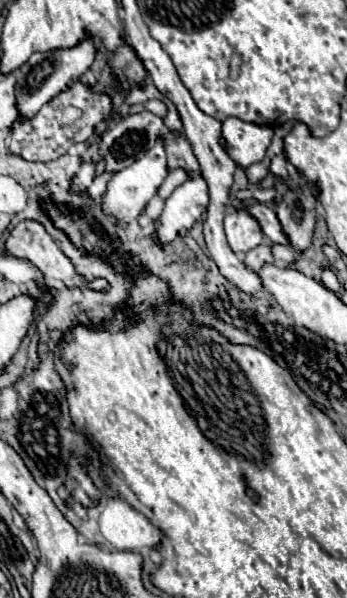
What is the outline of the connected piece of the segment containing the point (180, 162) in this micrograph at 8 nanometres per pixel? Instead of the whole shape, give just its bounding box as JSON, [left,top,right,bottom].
[163,134,199,176]

